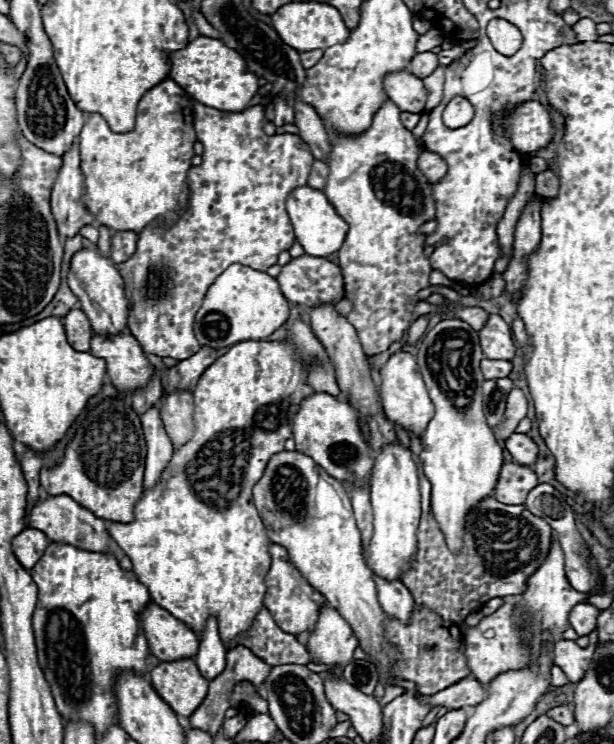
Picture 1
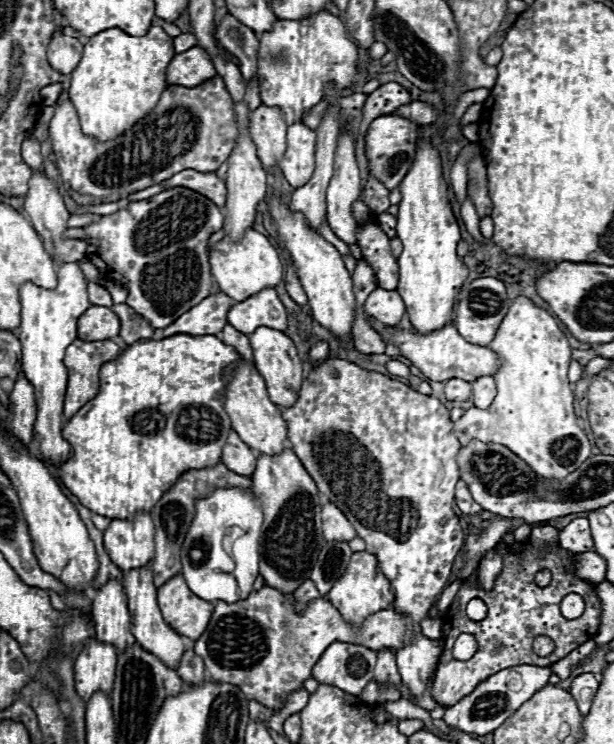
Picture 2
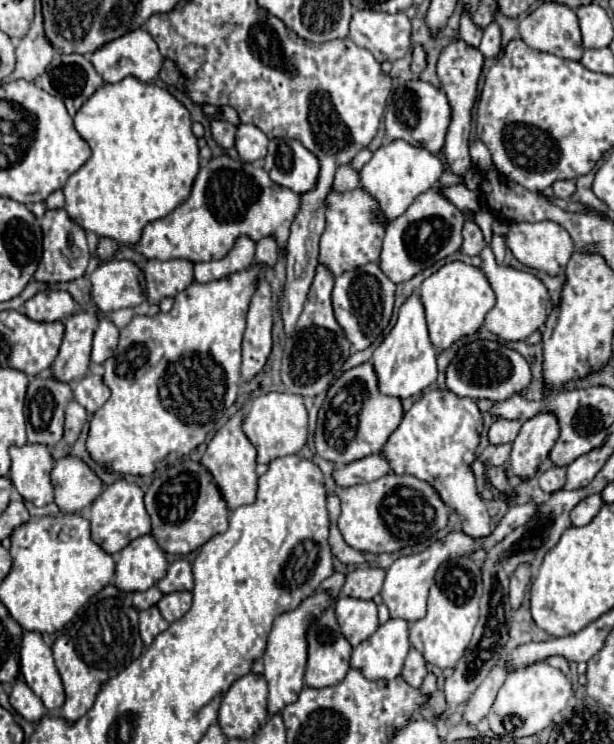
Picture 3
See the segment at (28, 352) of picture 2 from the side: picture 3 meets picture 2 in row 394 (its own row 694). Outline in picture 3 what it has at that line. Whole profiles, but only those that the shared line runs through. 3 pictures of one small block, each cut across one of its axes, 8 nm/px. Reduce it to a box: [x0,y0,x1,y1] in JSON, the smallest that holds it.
[20,632,64,710]

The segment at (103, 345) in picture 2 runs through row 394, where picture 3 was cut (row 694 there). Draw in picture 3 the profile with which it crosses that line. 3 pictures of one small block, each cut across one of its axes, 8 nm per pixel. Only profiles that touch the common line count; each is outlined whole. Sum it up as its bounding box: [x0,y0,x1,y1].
[52,584,144,722]

